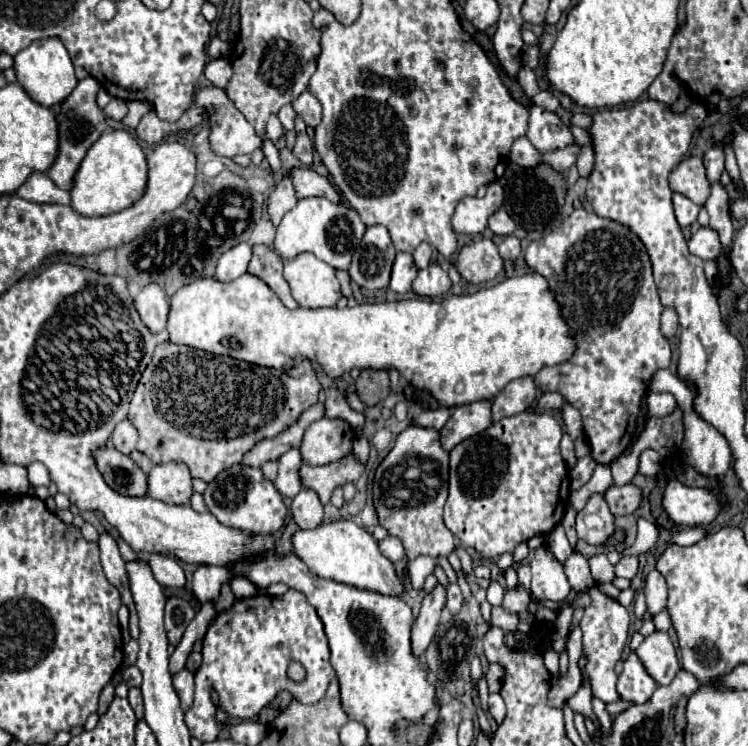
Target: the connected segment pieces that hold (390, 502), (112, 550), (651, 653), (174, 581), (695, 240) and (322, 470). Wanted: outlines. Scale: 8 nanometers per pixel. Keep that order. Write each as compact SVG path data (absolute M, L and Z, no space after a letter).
M411 424L397 436L393 450L375 470L373 502L379 514L379 524L403 542L409 560L419 554L431 558L447 556L453 550L453 534L443 524L447 472L449 452L439 442L439 430L417 424Z
M103 532L99 536L99 548L101 548L101 566L105 570L107 580L121 592L121 600L127 605L129 617L129 633L132 639L139 638L139 616L137 616L137 608L129 590L129 574L125 568L125 560L121 558L119 546L115 542L115 538L107 532Z
M653 632L641 642L635 652L641 658L643 666L659 666L659 670L655 670L657 682L671 682L681 670L669 632Z
M149 554L147 558L151 572L155 576L155 580L161 586L185 586L185 574L183 568L179 566L179 562L171 556L165 554Z
M699 228L691 240L689 240L691 254L703 258L703 260L715 260L723 252L723 244L719 240L719 234L713 228Z
M347 454L345 458L324 466L310 466L303 463L299 474L305 488L313 488L321 502L327 504L335 486L343 486L347 482L355 482L365 470L365 464L355 460L355 454Z

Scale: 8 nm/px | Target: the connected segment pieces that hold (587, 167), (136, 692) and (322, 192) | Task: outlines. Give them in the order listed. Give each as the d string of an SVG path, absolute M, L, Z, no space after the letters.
M583 146L581 148L581 156L577 158L577 170L579 170L579 176L583 176L583 178L587 178L589 174L591 174L591 170L593 170L593 164L595 164L595 152L593 152L593 148L591 146Z
M131 688L129 690L129 702L131 702L131 708L135 710L135 716L141 720L143 714L145 714L145 708L143 708L143 698L141 698L141 690L139 688Z
M291 170L293 174L293 184L295 184L295 190L297 190L297 196L299 198L309 198L309 196L327 196L327 200L339 204L341 202L341 196L339 192L333 188L333 184L319 176L317 172L313 170Z

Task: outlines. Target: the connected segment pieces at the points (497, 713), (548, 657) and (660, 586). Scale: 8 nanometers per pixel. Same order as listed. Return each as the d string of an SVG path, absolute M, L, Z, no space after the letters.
M489 694L489 712L491 712L491 716L497 724L501 724L505 720L507 708L505 708L505 702L503 702L501 694Z
M549 650L545 652L543 659L545 667L551 672L551 676L557 676L559 671L559 655L556 652Z
M653 570L647 574L647 580L645 580L645 598L647 598L647 610L651 616L659 614L665 604L667 604L667 584L665 584L665 578L661 576L659 570Z

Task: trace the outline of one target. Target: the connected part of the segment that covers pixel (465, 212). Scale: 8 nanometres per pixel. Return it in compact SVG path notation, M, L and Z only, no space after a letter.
M491 182L483 198L465 198L455 208L453 230L457 234L483 234L489 216L493 216L503 204L503 188L499 182Z

